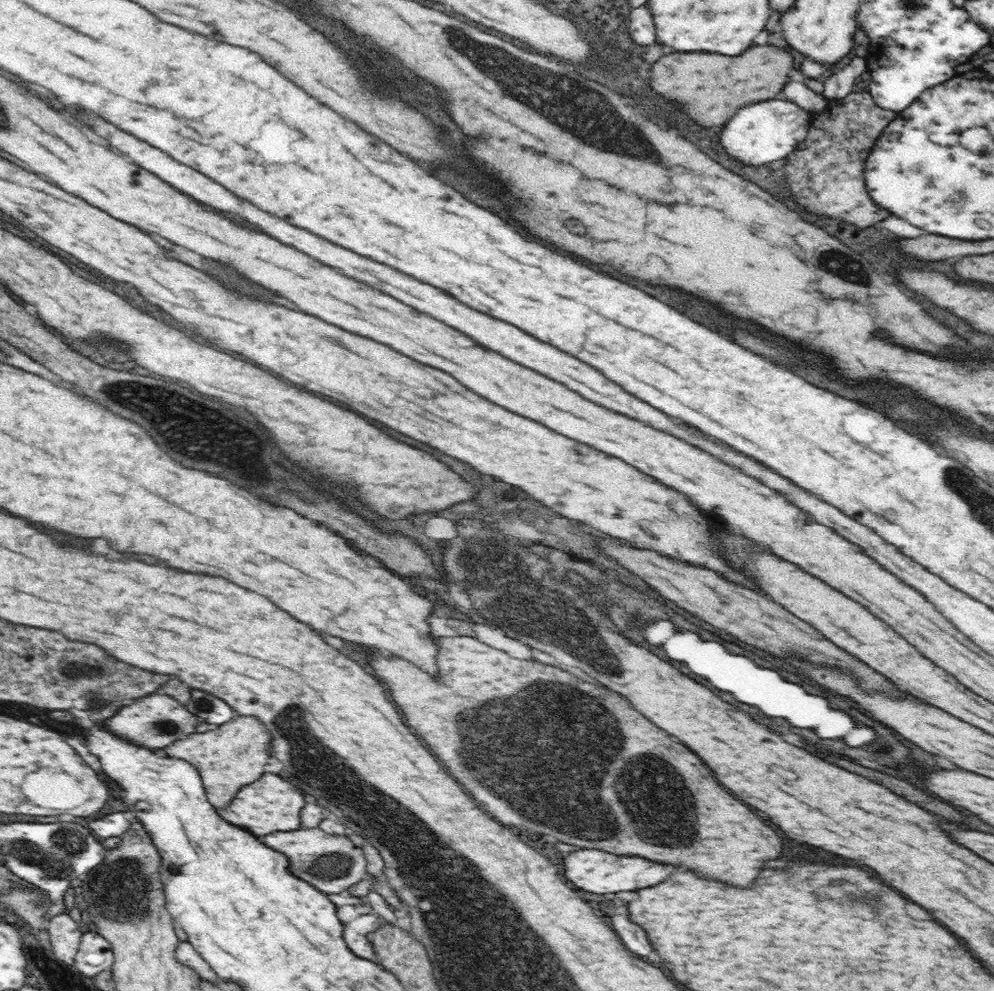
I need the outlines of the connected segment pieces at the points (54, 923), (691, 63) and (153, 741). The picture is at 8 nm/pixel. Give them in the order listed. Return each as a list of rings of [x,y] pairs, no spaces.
[[[64,913],[54,916],[46,929],[55,958],[61,964],[72,967],[83,935],[80,926]]]
[[[752,46],[740,56],[720,56],[708,52],[674,52],[652,66],[650,88],[676,104],[688,118],[700,126],[720,126],[746,104],[728,102],[762,102],[782,92],[788,72],[794,70],[792,56],[776,46]]]
[[[150,694],[144,696],[142,700],[124,706],[114,718],[106,722],[106,726],[118,734],[120,738],[128,738],[130,742],[136,742],[146,748],[164,748],[172,742],[182,740],[189,734],[196,733],[200,718],[192,714],[185,706],[172,698],[172,696],[162,696],[162,694]]]

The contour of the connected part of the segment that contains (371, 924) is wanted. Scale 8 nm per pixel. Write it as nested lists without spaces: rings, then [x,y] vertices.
[[[362,914],[358,918],[344,924],[344,940],[348,944],[348,948],[366,960],[375,960],[375,950],[368,940],[368,934],[379,929],[383,922],[378,915]]]

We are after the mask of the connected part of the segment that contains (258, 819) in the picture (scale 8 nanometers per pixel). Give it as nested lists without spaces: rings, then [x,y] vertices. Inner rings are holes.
[[[264,774],[258,782],[244,786],[236,798],[230,802],[230,806],[226,806],[220,816],[236,826],[242,826],[246,830],[250,830],[256,836],[264,836],[264,834],[272,834],[272,832],[288,832],[288,830],[298,830],[300,828],[300,810],[304,808],[304,798],[302,794],[296,790],[296,786],[292,782],[282,780],[278,774]]]

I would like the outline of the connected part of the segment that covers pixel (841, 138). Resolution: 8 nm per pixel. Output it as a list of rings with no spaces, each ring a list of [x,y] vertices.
[[[868,91],[853,92],[840,100],[830,99],[827,106],[822,116],[812,120],[804,148],[788,156],[784,180],[796,202],[806,212],[826,214],[858,228],[868,228],[880,220],[886,220],[890,214],[884,208],[878,208],[868,196],[862,178],[862,162],[868,158],[868,150],[874,148],[882,128],[896,118],[897,112],[880,108]]]

